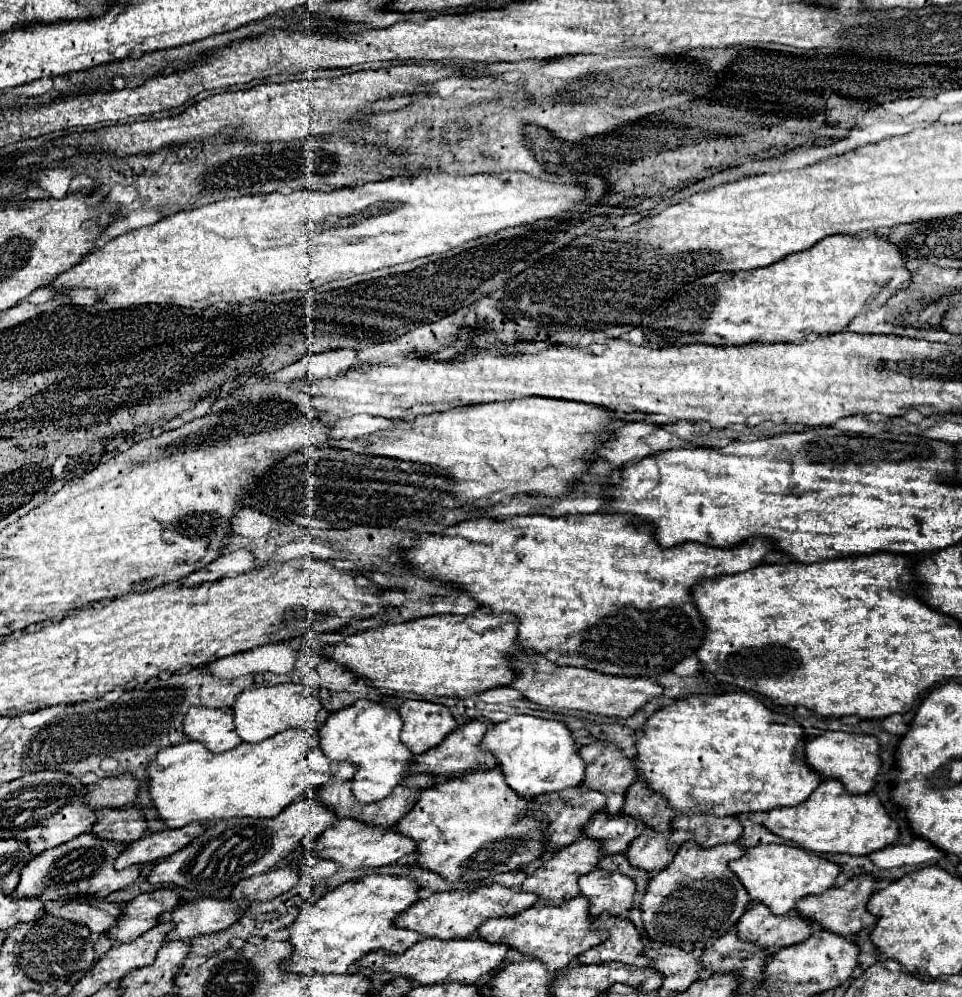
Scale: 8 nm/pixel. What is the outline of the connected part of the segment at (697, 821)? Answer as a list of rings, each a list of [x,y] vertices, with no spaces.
[[[700,815],[690,821],[690,837],[696,839],[702,847],[714,847],[720,843],[738,841],[742,835],[742,823],[738,817],[714,817],[714,815]]]

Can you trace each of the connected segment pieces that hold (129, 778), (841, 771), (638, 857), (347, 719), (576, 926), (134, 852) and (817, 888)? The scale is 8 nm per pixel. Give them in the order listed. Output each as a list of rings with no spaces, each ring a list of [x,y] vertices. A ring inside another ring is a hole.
[[[120,773],[114,777],[98,779],[94,785],[88,787],[90,793],[86,795],[86,803],[94,809],[102,807],[126,807],[138,797],[140,783],[134,775]]]
[[[826,731],[824,735],[808,741],[806,745],[806,763],[812,769],[822,773],[824,779],[832,777],[846,785],[850,793],[868,793],[876,785],[880,773],[880,741],[874,735],[858,735],[844,731]]]
[[[652,831],[636,837],[630,849],[626,851],[626,855],[634,867],[640,867],[646,871],[660,871],[672,863],[676,851],[678,851],[678,845],[668,847],[668,839]]]
[[[358,699],[354,705],[348,705],[336,713],[330,713],[326,723],[322,725],[320,749],[324,751],[324,755],[334,761],[352,761],[360,767],[352,779],[352,783],[354,783],[352,789],[354,789],[354,795],[358,797],[360,803],[372,803],[372,801],[380,801],[382,797],[388,797],[390,791],[396,785],[400,785],[400,781],[410,773],[410,769],[414,765],[414,753],[402,743],[400,731],[402,731],[400,713],[394,707],[388,707],[378,701],[370,701],[370,699]]]
[[[582,895],[572,897],[570,901],[564,901],[562,905],[548,905],[544,901],[538,901],[530,909],[496,917],[478,927],[478,937],[486,937],[486,941],[494,943],[506,943],[522,953],[528,953],[548,965],[550,971],[558,971],[570,965],[572,959],[576,959],[582,951],[606,941],[608,929],[592,929],[594,917],[590,915],[590,901]]]
[[[190,823],[180,829],[164,829],[158,833],[148,833],[142,839],[130,843],[126,853],[122,853],[122,857],[118,857],[114,867],[124,869],[126,865],[150,863],[150,861],[158,861],[162,857],[170,857],[172,853],[186,847],[190,841],[194,841],[194,837],[202,835],[204,831],[206,831],[206,825]]]
[[[756,845],[750,847],[740,859],[730,861],[730,869],[738,875],[748,895],[754,901],[762,901],[772,913],[786,915],[806,895],[818,895],[830,889],[840,875],[840,865],[794,845]]]

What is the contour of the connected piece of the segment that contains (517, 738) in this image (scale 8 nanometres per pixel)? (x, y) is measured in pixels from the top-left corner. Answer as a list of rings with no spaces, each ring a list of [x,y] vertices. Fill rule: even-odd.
[[[512,715],[504,723],[496,723],[482,741],[484,749],[492,751],[506,775],[506,783],[522,797],[562,791],[582,781],[586,761],[580,757],[580,747],[564,721],[542,719],[532,715]]]

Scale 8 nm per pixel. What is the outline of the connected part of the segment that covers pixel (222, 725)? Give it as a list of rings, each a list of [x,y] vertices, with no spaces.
[[[192,705],[184,717],[184,733],[188,739],[196,739],[216,753],[234,749],[242,743],[236,735],[232,713],[224,709]]]

